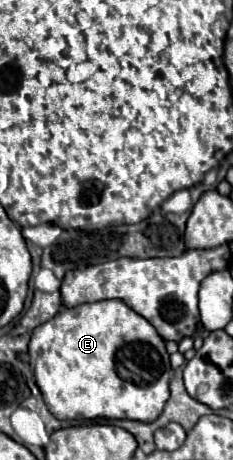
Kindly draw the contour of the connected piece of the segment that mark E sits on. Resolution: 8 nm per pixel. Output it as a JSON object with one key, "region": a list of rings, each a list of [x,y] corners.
{"region":[[[119,299],[83,303],[73,309],[63,307],[53,319],[33,331],[28,355],[30,365],[35,365],[33,373],[41,395],[57,419],[133,419],[149,423],[161,415],[163,405],[169,399],[169,379],[173,369],[169,365],[165,341],[147,319]]]}

